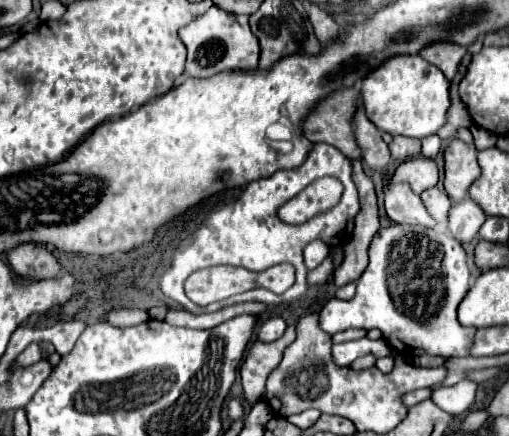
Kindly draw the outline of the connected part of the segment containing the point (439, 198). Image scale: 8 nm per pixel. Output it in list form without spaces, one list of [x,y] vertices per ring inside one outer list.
[[[433,186],[433,188],[427,188],[427,190],[421,192],[421,200],[423,200],[425,208],[429,210],[429,214],[437,222],[441,222],[441,224],[447,222],[447,214],[449,214],[449,208],[451,208],[451,200],[447,198],[445,192],[441,192],[439,188]]]

